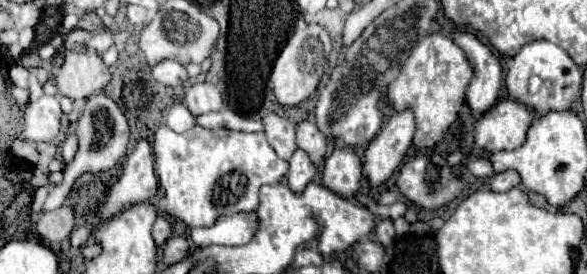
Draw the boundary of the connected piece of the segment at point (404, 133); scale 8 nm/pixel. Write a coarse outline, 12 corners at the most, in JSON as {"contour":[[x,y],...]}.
{"contour":[[395,112],[367,144],[363,176],[381,186],[401,166],[415,134]]}

